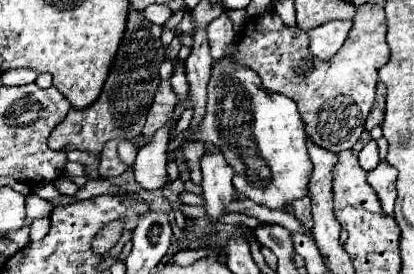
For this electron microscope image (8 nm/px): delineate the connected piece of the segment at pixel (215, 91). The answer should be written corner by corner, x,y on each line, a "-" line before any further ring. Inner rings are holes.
237,42
231,44
229,56
213,66
207,88
205,116
197,128
187,128
169,142
167,170
171,178
179,176
177,150
183,142
211,142
219,146
227,162
235,168
233,186
245,198
269,208
283,210
293,200
305,198
311,176
311,158
307,154
307,134
297,104
283,96
261,90
261,80
253,70
233,64

